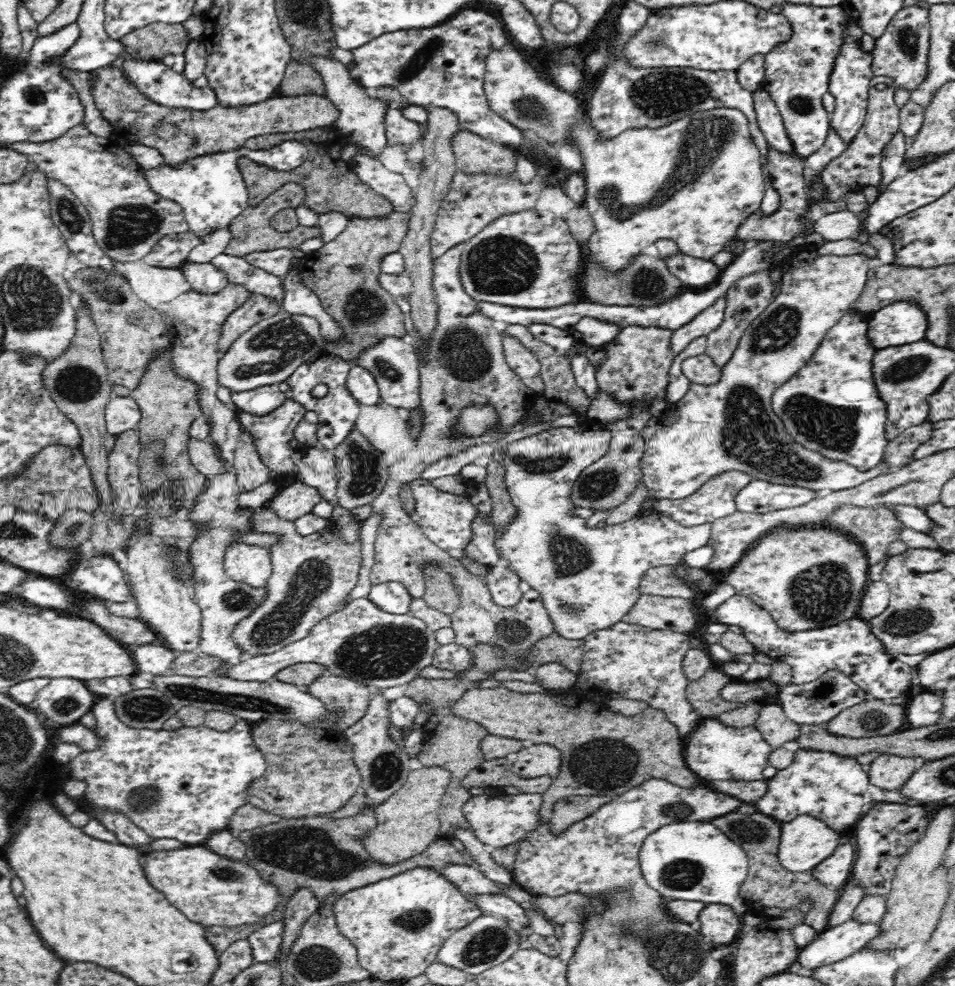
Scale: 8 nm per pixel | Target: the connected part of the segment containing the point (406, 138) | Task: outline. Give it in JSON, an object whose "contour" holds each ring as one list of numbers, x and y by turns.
{"contour":[[389,105,388,112,384,116,387,140,394,146,404,146,406,149,420,140,423,124,408,120,397,105]]}

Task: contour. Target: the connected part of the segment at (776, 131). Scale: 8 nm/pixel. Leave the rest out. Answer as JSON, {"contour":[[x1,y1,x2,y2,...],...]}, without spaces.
{"contour":[[761,89,754,90,752,97,754,97,754,111,756,111,758,127,762,129,769,146,776,152,799,156,790,137,788,137,788,133,786,133,784,123,782,123,782,115,772,97]]}

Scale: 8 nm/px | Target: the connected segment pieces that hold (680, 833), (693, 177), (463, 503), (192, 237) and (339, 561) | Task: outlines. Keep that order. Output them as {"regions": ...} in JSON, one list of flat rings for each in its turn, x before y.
{"regions":[[[710,821,674,822,648,834,640,846,639,862,647,884,668,903,674,900,690,900,702,903,729,905,742,915,748,907,739,896,740,888,748,878,749,863,744,849,728,838]],[[506,44,502,49,496,50,487,56,485,64,485,76,484,76,484,93,486,93,486,100,490,105,490,109,494,113,498,114,511,122,516,128,523,131,525,134,540,140,548,148,554,148,556,144,562,142,562,140,573,140,579,148,582,160,583,160,583,175,585,179,586,194,584,196,583,206,588,209,588,213,592,215,594,219,594,234,588,238,588,242,581,247,581,250,588,250,588,256,582,256,582,271,581,274,585,274,585,268,590,263,598,263,602,265,604,269,610,270,610,272,619,272,624,270,625,266,633,262,633,258,640,254,644,247,654,244,656,240,662,240,667,238,677,242,679,246,679,252,692,256,694,258,701,258,704,260,710,260,714,254,722,252,726,242,736,239,736,230,738,226,752,214,759,210,761,202,765,195,767,184,765,182,765,176,762,174,763,155,756,146,756,143,751,137,749,131,749,122,746,115,734,108,715,108,712,110,694,112,684,118,676,119,674,122,667,124,666,126,660,126,660,128,631,128,626,129,624,132,617,134,615,137,602,139,598,141,598,131,590,125,588,115,583,112,582,107,578,104,578,99,570,93,564,92,562,89,558,89,556,85,542,80,538,76,538,70,520,54,520,50,516,50,512,44]],[[421,476,410,484,414,495,414,509,418,524,430,542,442,550,463,550,472,540,472,526,477,518,478,509,465,495,451,495,449,492,438,490,432,481]],[[188,230,184,233,162,237,142,259,148,266,180,269,188,253,206,239]],[[269,508,252,509,252,515,251,532,281,535,279,542,268,549,272,570,264,586,265,597,232,631,233,641,254,657,272,654,306,638,322,618,348,606,348,594,358,582,362,564,362,541,358,538,352,544,345,542,332,520,321,532,302,536,296,532,294,521,284,521]]]}

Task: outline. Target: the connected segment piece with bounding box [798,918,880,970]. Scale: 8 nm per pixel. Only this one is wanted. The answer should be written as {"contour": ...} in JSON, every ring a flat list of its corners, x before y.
{"contour":[[850,918,841,926,826,929,799,952,800,966,811,970,834,964,865,948,880,936,880,925,862,924]]}

